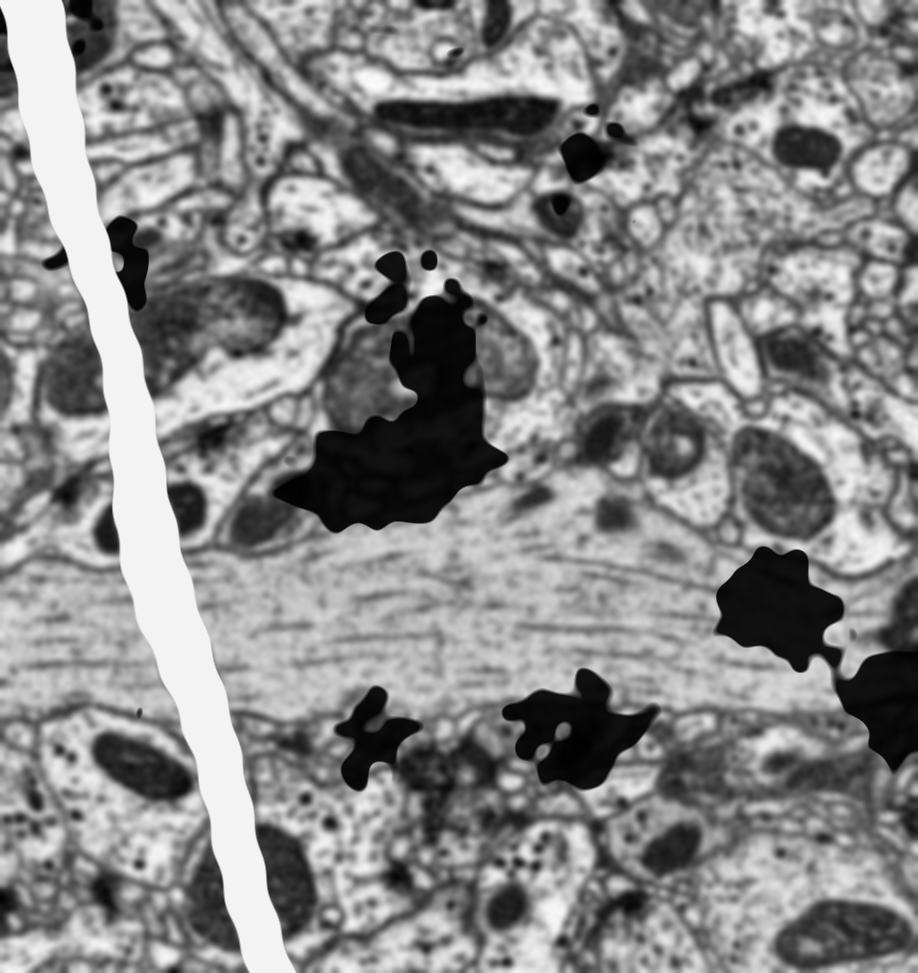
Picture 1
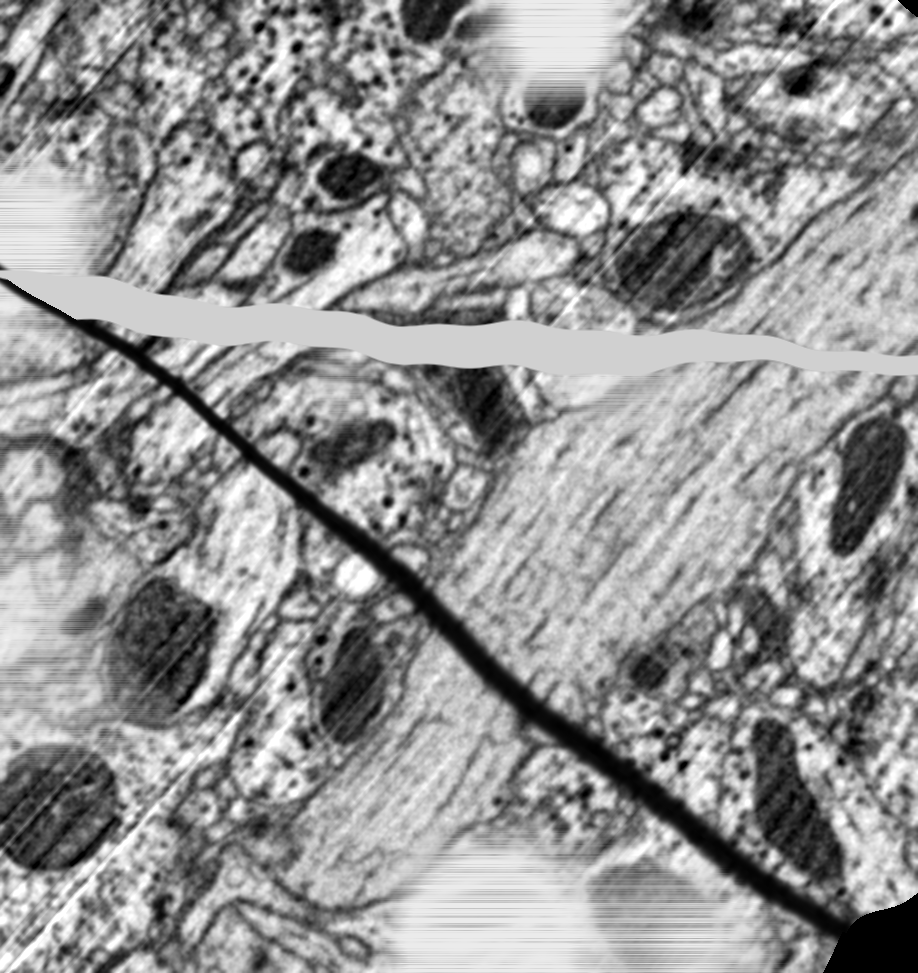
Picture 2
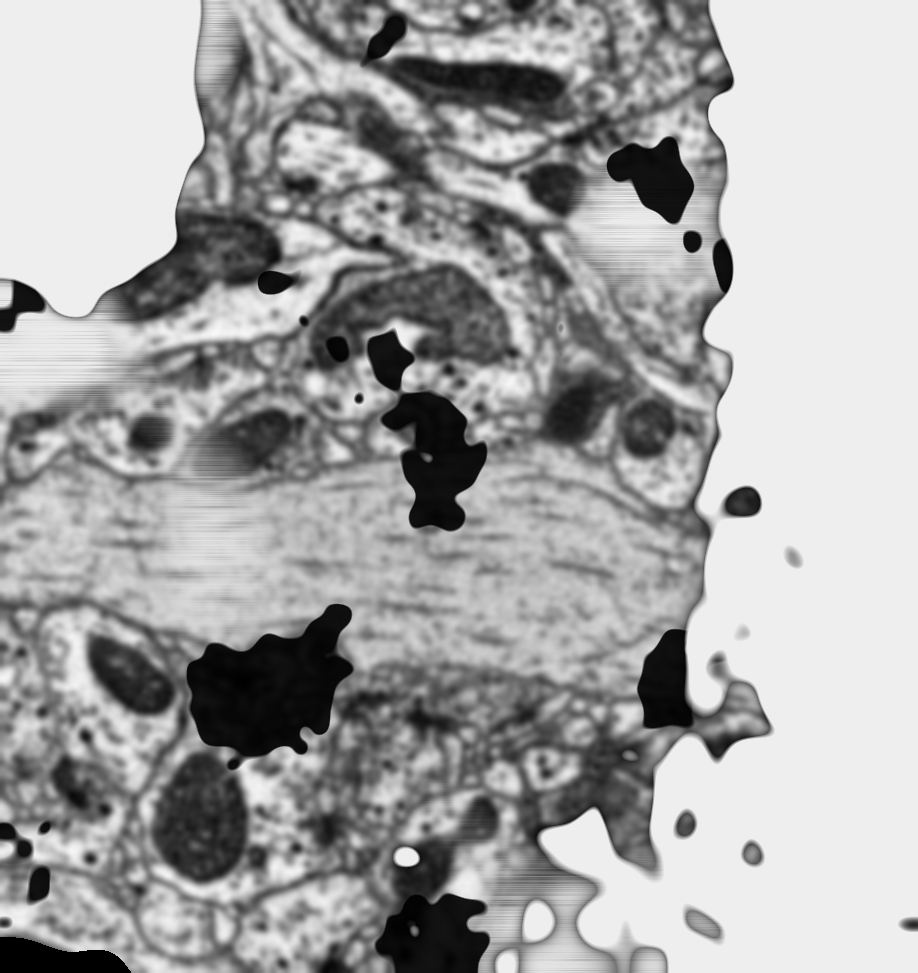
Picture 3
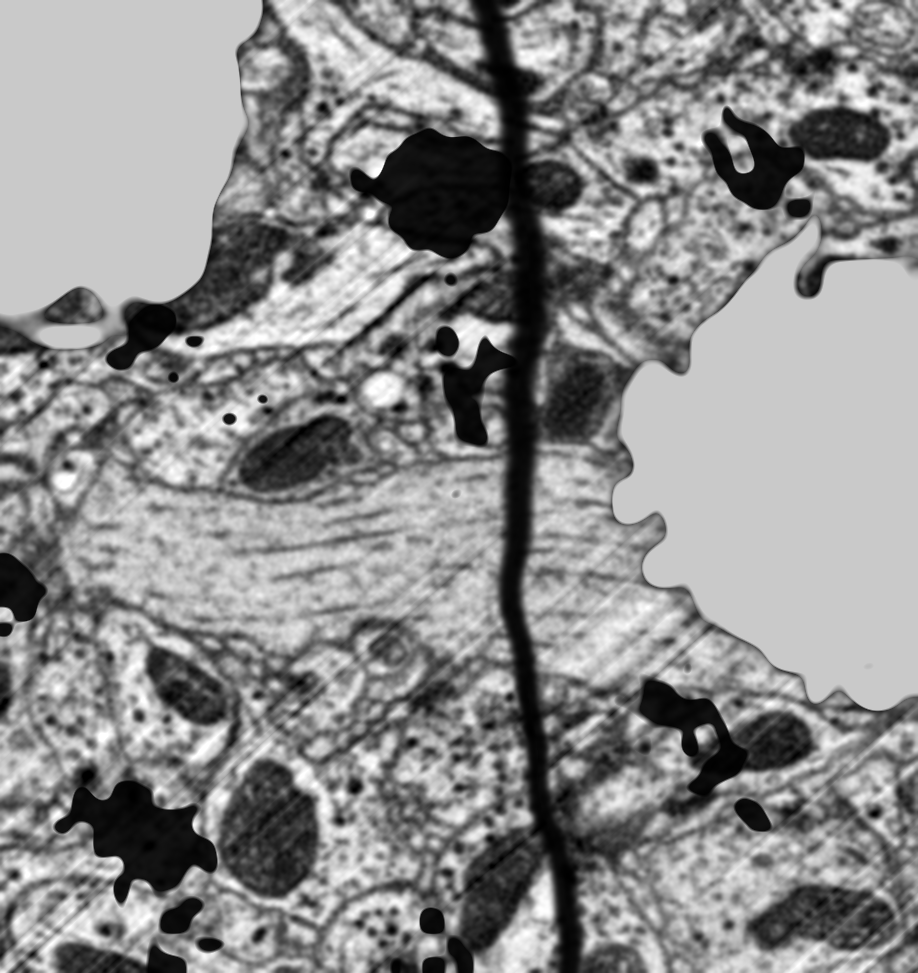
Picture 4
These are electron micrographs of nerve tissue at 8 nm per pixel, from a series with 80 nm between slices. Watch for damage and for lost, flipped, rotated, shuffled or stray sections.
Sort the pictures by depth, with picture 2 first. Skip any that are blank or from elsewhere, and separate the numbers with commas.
2, 4, 3, 1

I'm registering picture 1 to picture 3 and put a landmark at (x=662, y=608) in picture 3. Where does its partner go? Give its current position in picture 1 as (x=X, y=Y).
(x=704, y=623)

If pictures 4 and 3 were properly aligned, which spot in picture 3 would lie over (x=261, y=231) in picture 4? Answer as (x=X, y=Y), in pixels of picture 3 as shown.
(x=214, y=227)

